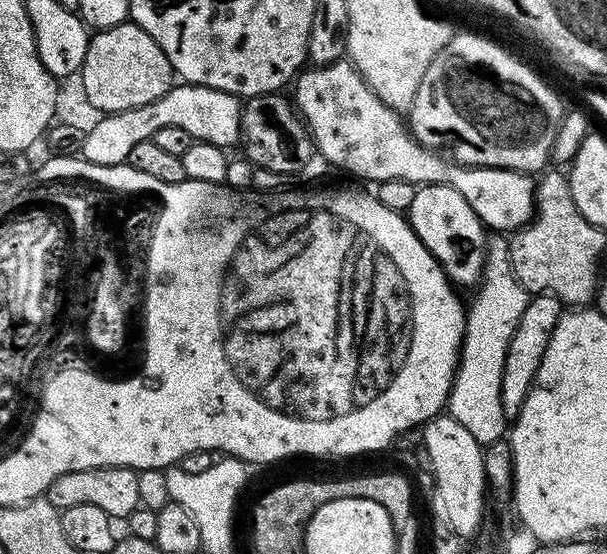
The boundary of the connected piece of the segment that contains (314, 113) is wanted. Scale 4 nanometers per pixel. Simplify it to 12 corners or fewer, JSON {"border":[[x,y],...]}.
{"border":[[350,60],[304,68],[318,156],[368,183],[448,185],[484,226],[534,217],[536,182],[412,137]]}

